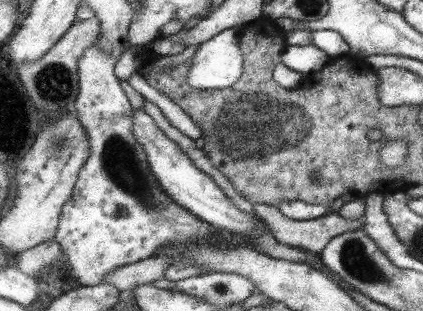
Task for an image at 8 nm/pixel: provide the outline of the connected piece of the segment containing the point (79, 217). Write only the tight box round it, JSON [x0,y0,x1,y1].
[54,43,214,287]

